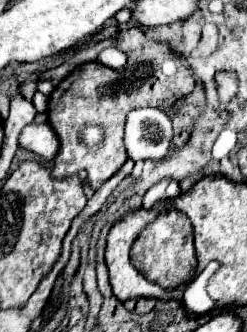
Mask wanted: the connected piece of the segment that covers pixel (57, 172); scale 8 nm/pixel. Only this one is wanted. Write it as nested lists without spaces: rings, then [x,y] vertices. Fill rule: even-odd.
[[[140,28],[120,32],[118,48],[128,54],[128,64],[124,70],[112,70],[98,62],[84,64],[64,78],[60,86],[56,86],[48,102],[50,124],[60,138],[60,152],[52,174],[56,178],[64,178],[86,170],[92,190],[98,190],[98,186],[114,176],[126,162],[126,146],[122,138],[126,114],[142,106],[168,110],[174,102],[186,98],[196,84],[192,72],[180,62],[176,52],[164,42],[150,40]],[[88,124],[106,128],[106,136],[98,146],[80,144],[80,130]]]

